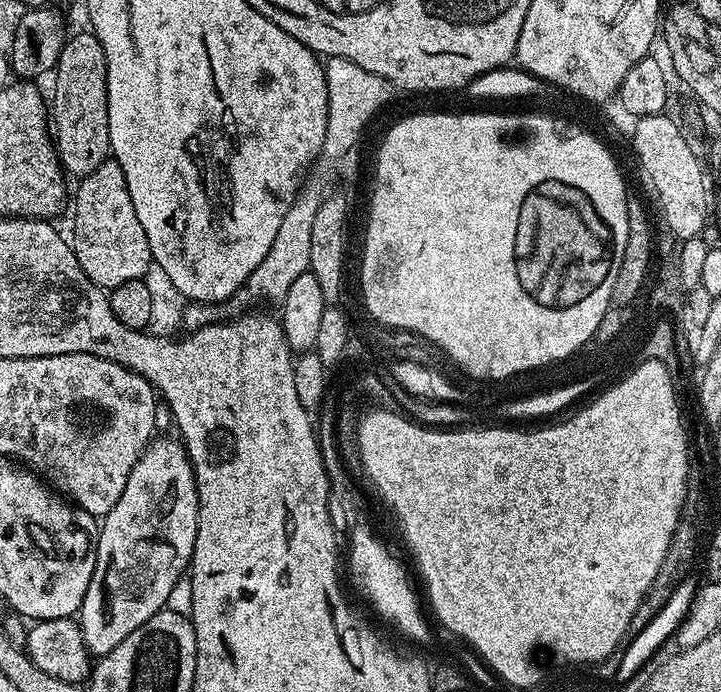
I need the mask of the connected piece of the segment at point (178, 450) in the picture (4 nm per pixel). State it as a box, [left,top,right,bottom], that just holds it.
[78,438,198,658]

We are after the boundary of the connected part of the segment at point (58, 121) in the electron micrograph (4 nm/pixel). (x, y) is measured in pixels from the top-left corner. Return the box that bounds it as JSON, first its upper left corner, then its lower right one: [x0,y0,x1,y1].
[50,30,110,178]

